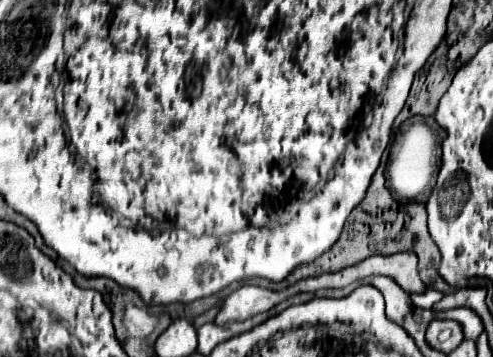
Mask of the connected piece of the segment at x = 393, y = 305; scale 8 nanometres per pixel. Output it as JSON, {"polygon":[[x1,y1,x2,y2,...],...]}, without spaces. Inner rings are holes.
{"polygon":[[377,275,377,277,369,277,369,285,377,287,385,299,385,315,387,319,391,319,393,323,399,323,399,327,403,327,409,335,411,335,411,321,417,321,417,325,421,325,421,329,425,325,429,325,431,317,435,315,433,311,421,311,417,307,413,307,409,293,405,293,393,279]]}

